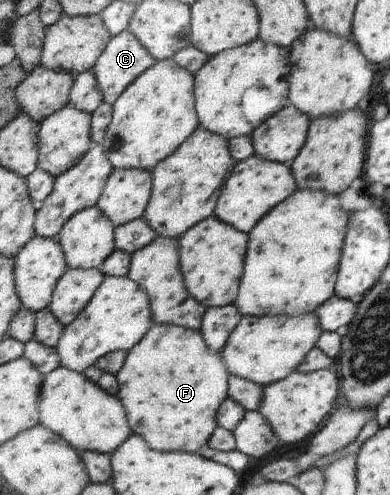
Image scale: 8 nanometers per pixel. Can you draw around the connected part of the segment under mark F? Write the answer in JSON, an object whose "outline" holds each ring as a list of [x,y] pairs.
{"outline":[[[153,324],[150,331],[128,354],[125,367],[117,373],[120,384],[118,397],[126,407],[133,433],[141,435],[150,449],[161,452],[197,453],[219,426],[219,408],[229,397],[229,379],[232,374],[225,359],[206,343],[201,331],[172,324]]]}

